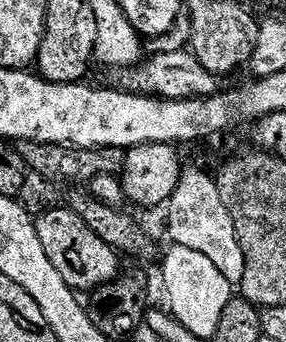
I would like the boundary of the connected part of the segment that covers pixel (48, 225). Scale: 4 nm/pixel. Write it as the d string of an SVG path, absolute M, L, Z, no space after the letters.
M60 208L50 210L35 218L37 236L41 240L41 248L45 248L45 256L53 260L53 268L61 272L61 280L69 284L76 292L94 292L99 287L109 284L120 277L120 255L74 209Z

